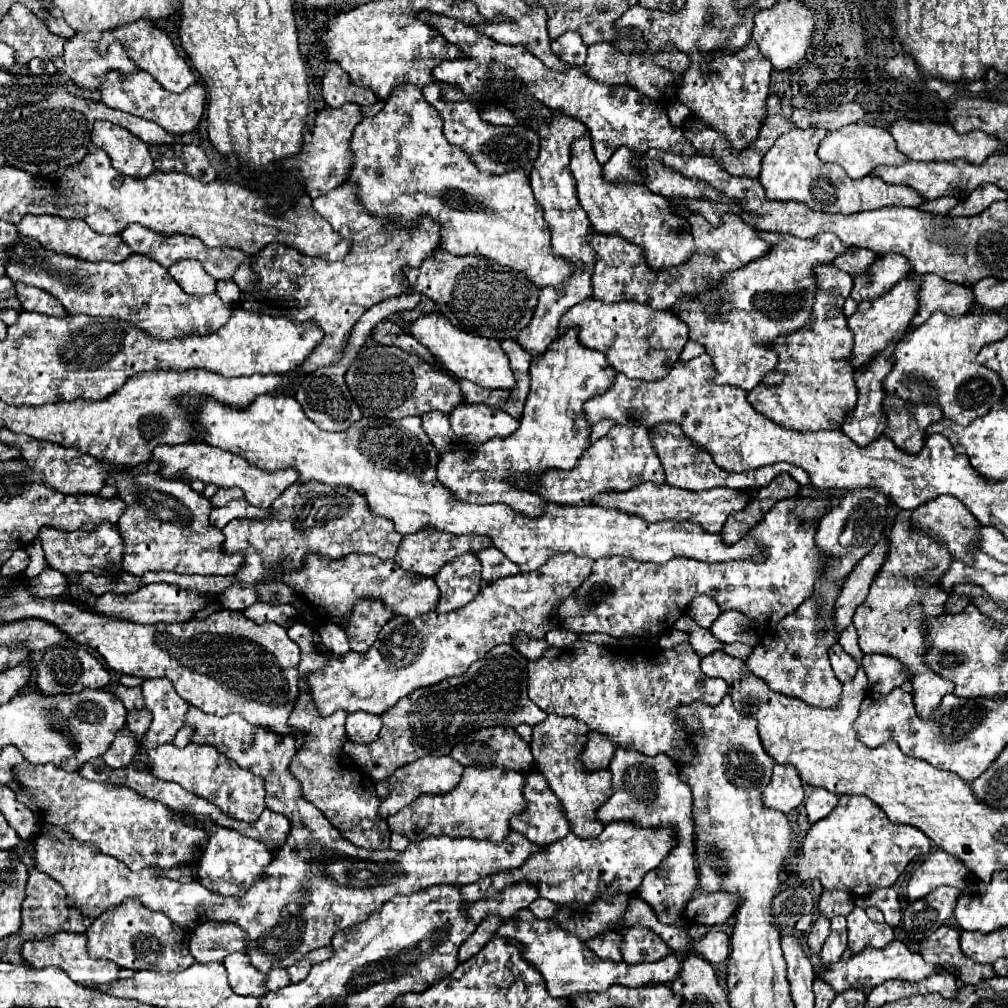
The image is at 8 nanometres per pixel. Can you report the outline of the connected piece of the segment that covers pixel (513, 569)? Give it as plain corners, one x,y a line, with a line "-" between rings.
497,547
479,549
475,553
475,557
479,557
479,561
483,565
483,581
487,581
487,583
519,573
519,567
513,561
509,561

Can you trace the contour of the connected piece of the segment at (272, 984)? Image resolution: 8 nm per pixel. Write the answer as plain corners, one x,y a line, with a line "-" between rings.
271,969
271,973
267,973
267,981
265,981
265,989
267,991
277,991
285,985
289,985
291,981
287,981
287,971
285,969

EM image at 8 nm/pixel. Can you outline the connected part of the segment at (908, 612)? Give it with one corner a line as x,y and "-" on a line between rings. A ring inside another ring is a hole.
901,511
891,529
891,547
887,561
883,563
881,571
871,583
867,599
857,607
853,615
853,625
859,633
859,647
863,653
889,655
905,665
913,683
915,709
923,721
931,719
931,713
935,713
941,699
947,693
953,693
955,689
955,685
949,679
933,673
931,667
925,663
925,621
929,617
943,615
945,601
949,597
941,589
935,589
931,581
935,581
935,573
943,573
943,569
947,569
949,561
949,551
943,549
943,545
935,545
935,541
927,539
927,535
911,531
909,511
-
919,573
931,573
931,577
927,577
927,581
919,581

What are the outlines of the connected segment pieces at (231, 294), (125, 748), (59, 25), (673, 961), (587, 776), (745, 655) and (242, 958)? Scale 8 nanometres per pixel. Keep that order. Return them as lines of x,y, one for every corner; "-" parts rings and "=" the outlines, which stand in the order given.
219,281
215,293
221,297
221,301
225,305
237,305
239,303
239,295
241,295
239,287
233,281
=
123,727
113,739
113,743
107,747
107,753
103,753
101,759
107,761
109,767
127,767
139,753
139,749
141,749
139,739
135,739
133,733
127,727
=
57,17
57,19
47,19
47,23
49,23
49,29
53,31
53,33
59,33
59,35
65,35
65,37
73,37
75,33
73,33
73,29
61,19
61,17
=
521,909
511,917
511,921
503,923
497,933
505,937
515,937
523,943
523,957
527,957
543,975
547,983
547,991
551,997
571,997
571,993
589,993
589,991
607,991
611,985
627,985
627,987
643,987
651,983
671,983
681,971
681,961
675,953
653,961
653,963
635,963
627,965
625,961
615,963
607,959
599,959
583,941
571,937
565,929
559,929
551,919
537,919
531,911
=
549,713
543,723
533,727
531,739
531,753
535,757
537,769
543,773
551,791
561,801
571,831
579,837
595,837
603,831
603,825
595,821
595,809
599,809
599,805
607,801
607,793
611,793
609,769
605,769
603,773
583,773
583,769
579,769
577,757
583,741
587,741
587,733
587,725
583,725
575,717
559,717
557,713
=
731,643
731,645
723,645
723,651
725,651
725,653
733,655
733,657
739,657
739,659
743,659
743,661
747,661
747,659
749,659
749,655
753,653
753,649
755,649
755,647
745,645
745,643
=
235,953
225,957
223,961
227,973
229,973
229,985
237,995
265,995
267,991
263,989
263,979
265,975
255,971
255,967
247,961
247,955

